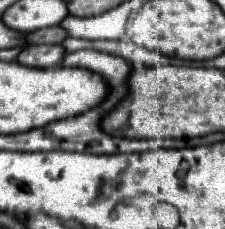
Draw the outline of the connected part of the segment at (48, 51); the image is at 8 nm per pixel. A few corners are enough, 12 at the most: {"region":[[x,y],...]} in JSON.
{"region":[[59,44],[25,46],[17,56],[21,66],[51,68],[61,64]]}

